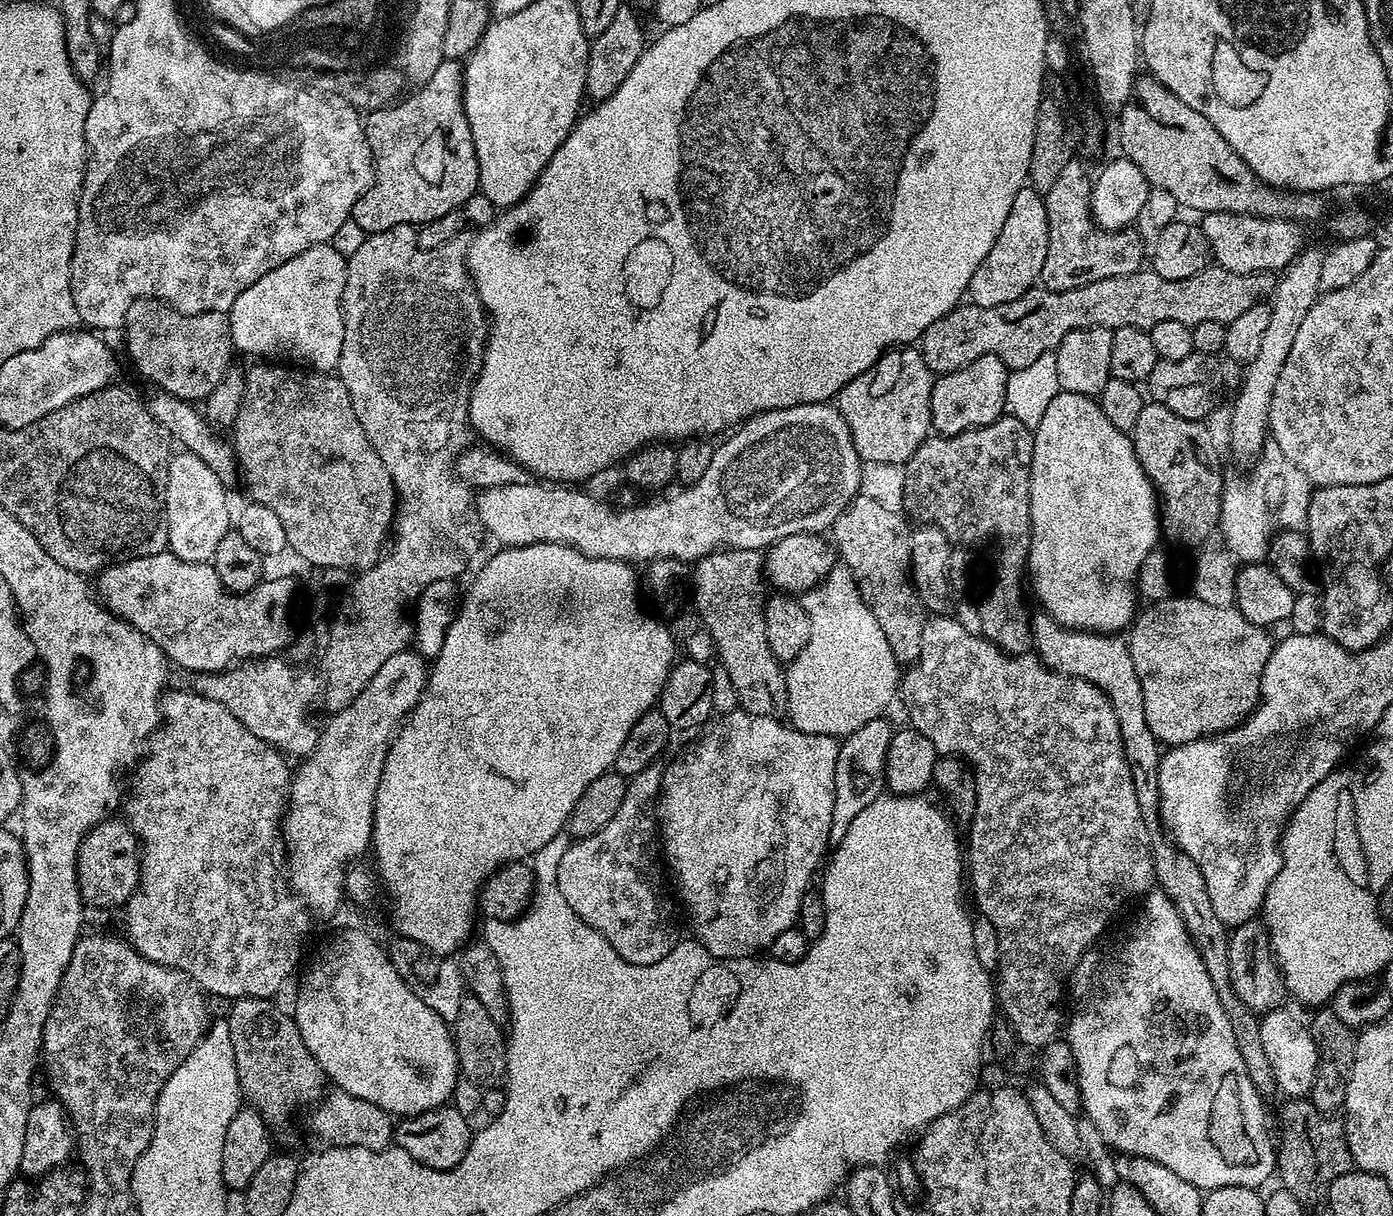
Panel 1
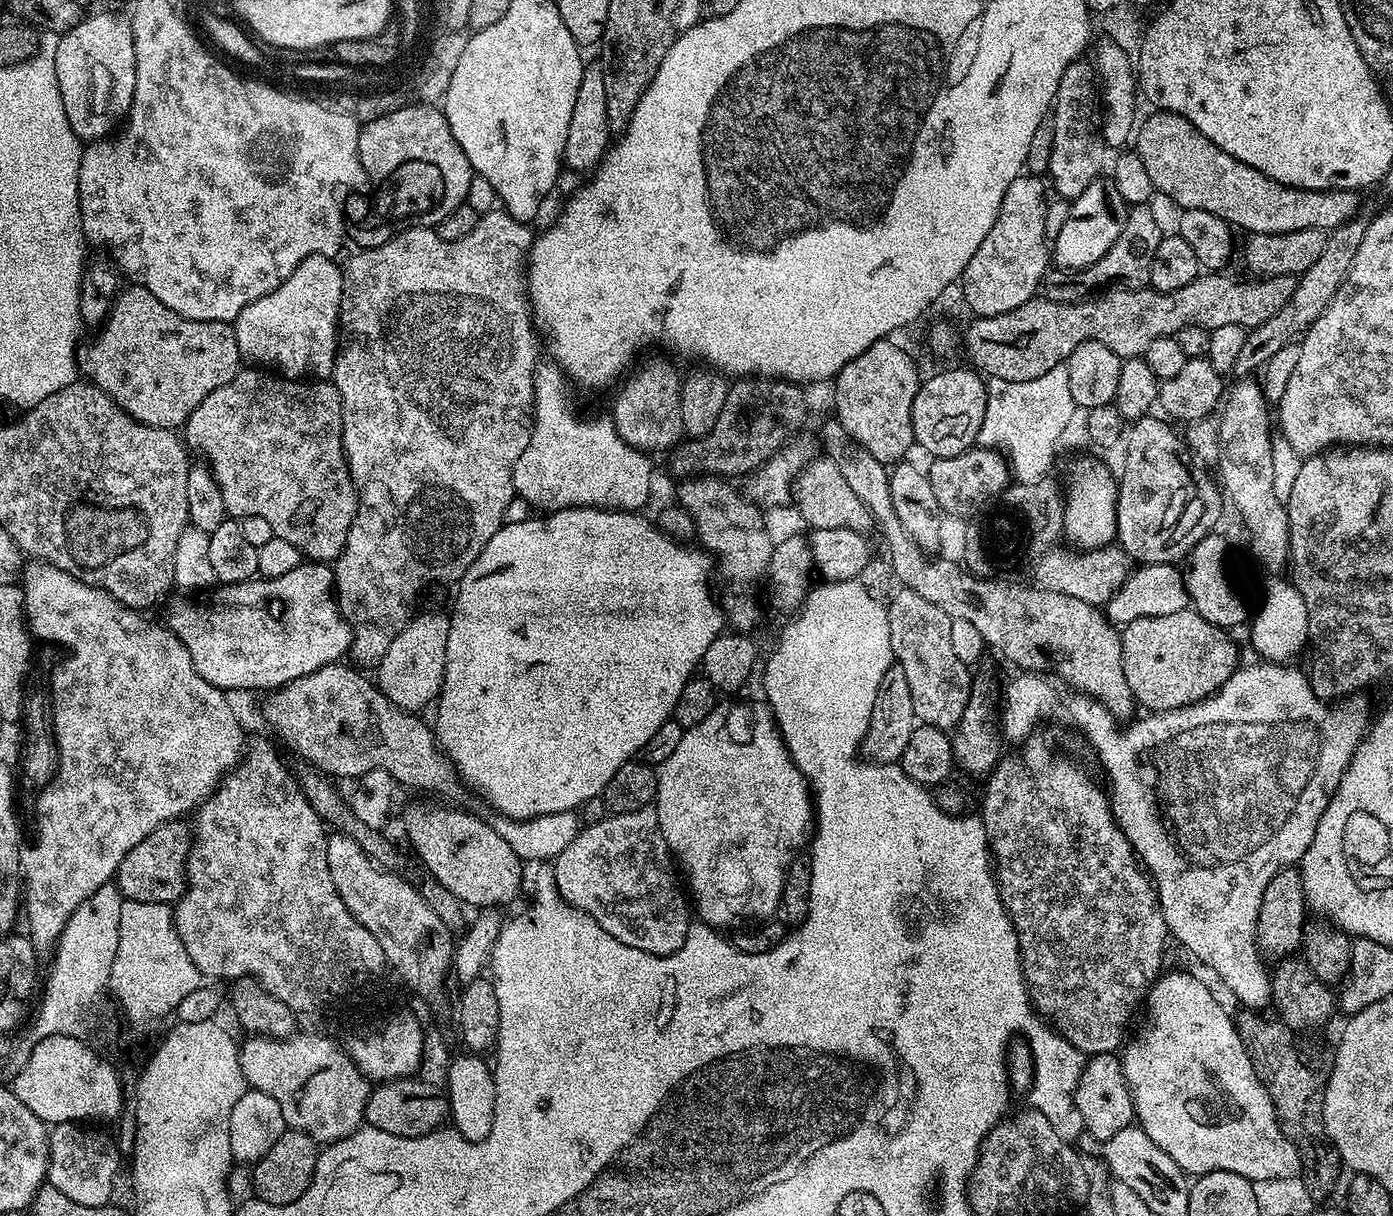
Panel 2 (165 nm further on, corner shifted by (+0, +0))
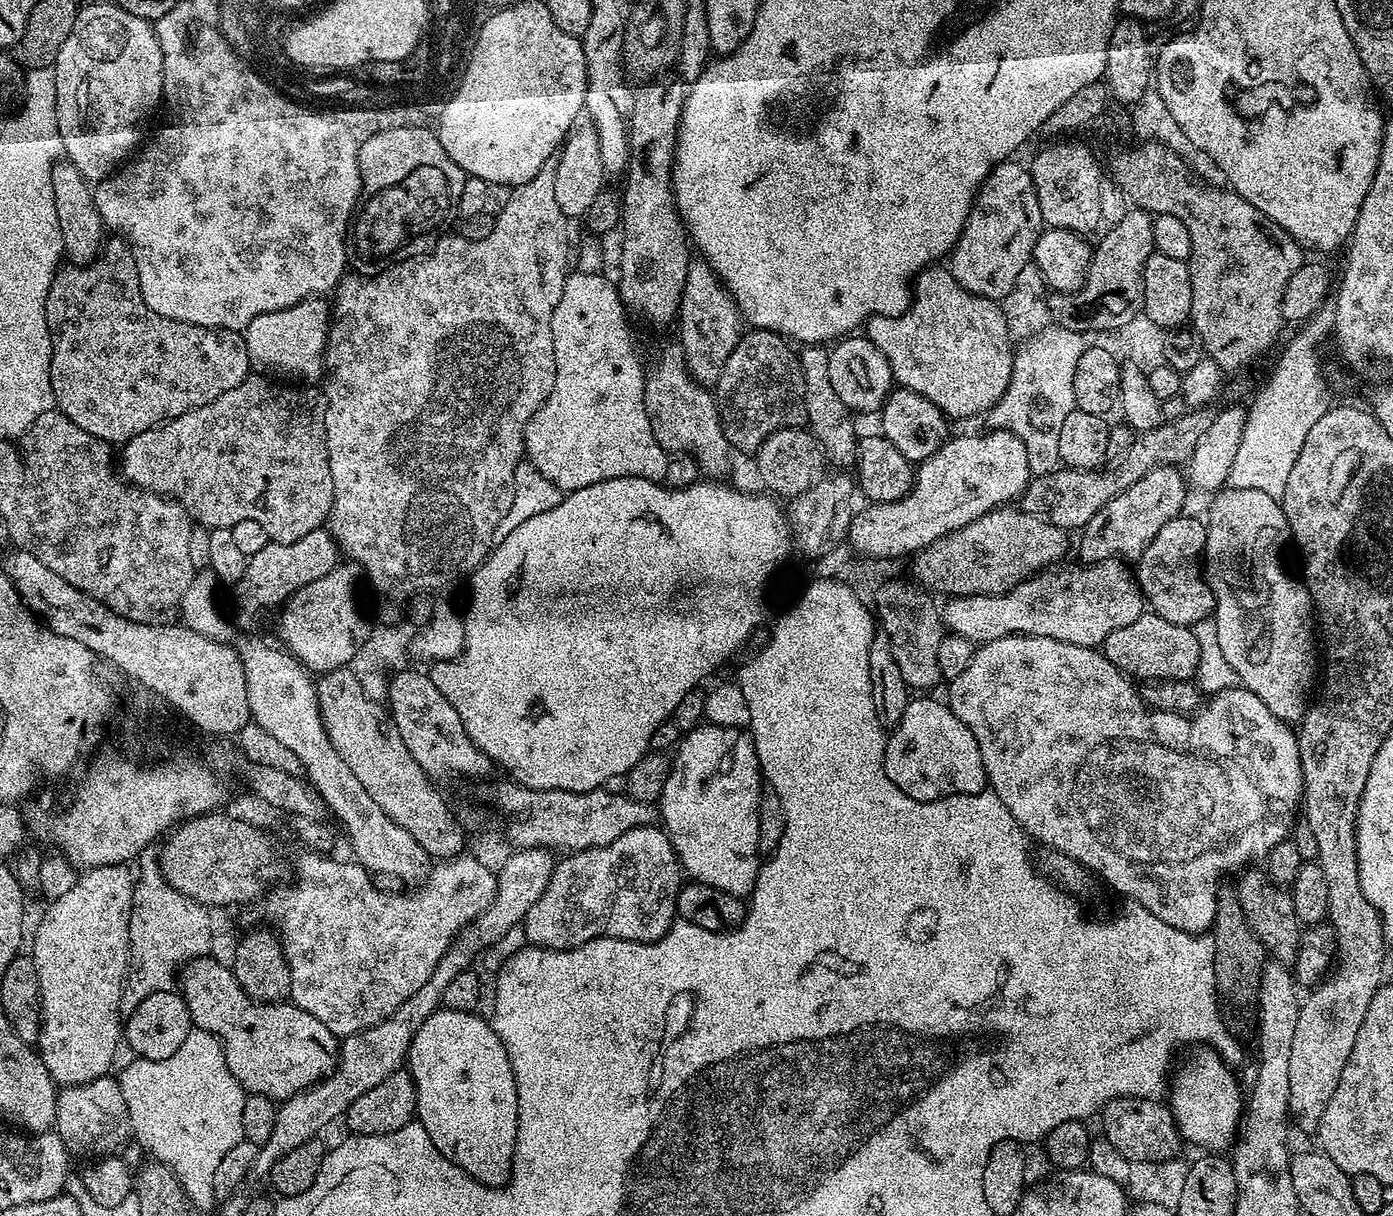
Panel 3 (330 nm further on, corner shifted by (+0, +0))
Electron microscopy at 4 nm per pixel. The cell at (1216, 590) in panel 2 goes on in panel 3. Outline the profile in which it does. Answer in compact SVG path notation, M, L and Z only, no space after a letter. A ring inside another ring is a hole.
M1181 514L1175 516L1166 526L1162 526L1160 533L1152 540L1152 544L1139 560L1134 564L1134 575L1136 583L1139 584L1141 592L1144 594L1147 607L1153 613L1171 624L1187 624L1194 626L1200 620L1209 619L1216 611L1216 599L1208 588L1208 582L1202 575L1202 557L1204 555L1204 543L1208 533L1208 525L1203 519L1196 516Z

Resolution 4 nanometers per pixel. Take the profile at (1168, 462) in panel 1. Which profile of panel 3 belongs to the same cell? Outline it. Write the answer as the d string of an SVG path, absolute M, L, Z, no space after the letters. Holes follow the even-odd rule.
M1179 467L1151 470L1144 478L1134 482L1129 489L1118 494L1104 506L1085 525L1080 536L1079 559L1085 565L1097 564L1103 560L1122 560L1135 562L1152 544L1152 540L1175 516L1185 511L1184 499L1190 493L1186 476Z

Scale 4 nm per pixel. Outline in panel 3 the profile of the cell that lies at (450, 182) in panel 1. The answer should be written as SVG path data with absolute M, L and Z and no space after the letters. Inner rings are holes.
M389 126L386 130L373 136L365 136L359 141L358 170L365 193L371 188L384 188L384 184L392 184L400 180L400 176L416 168L416 164L432 164L435 168L440 168L440 173L448 176L451 188L463 188L466 173L452 161L450 154L446 154L444 143L440 141L439 135L431 127L419 127L394 128Z

